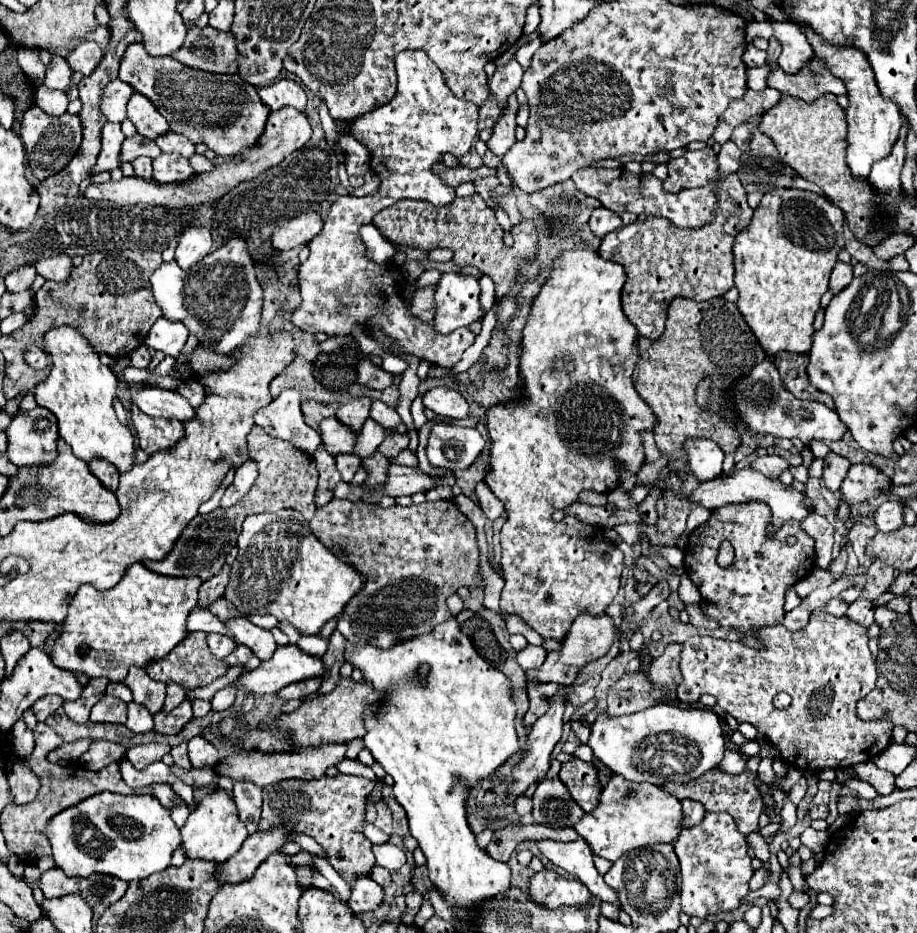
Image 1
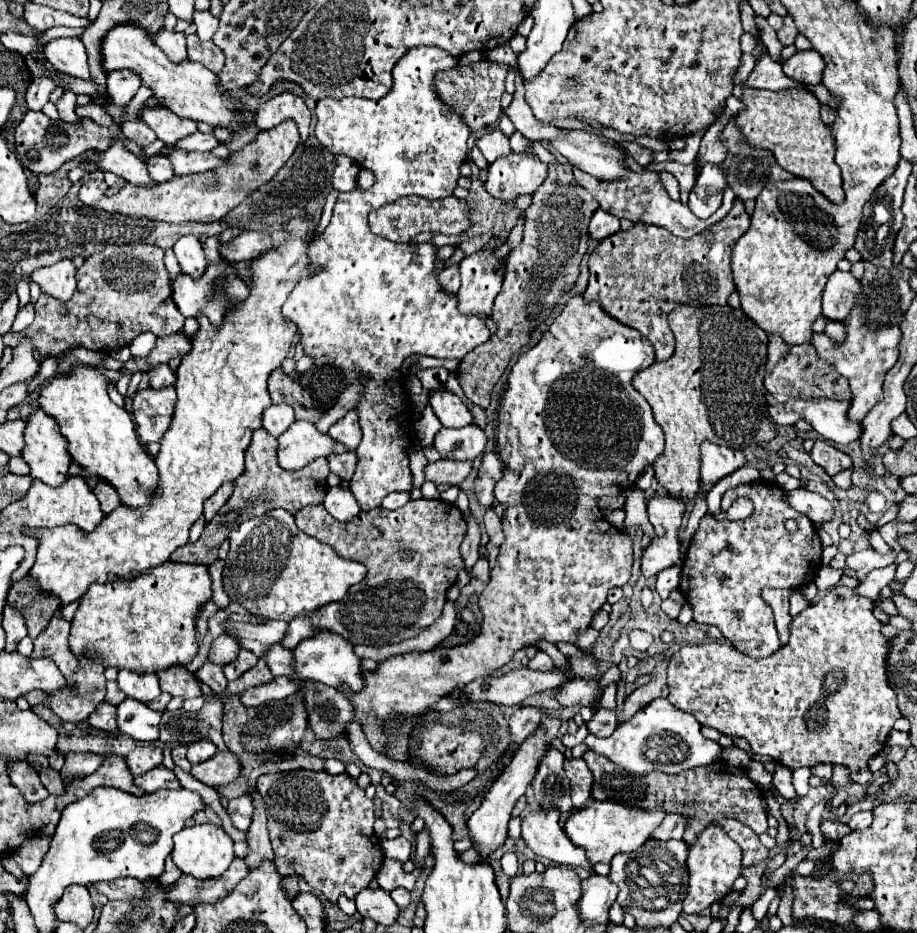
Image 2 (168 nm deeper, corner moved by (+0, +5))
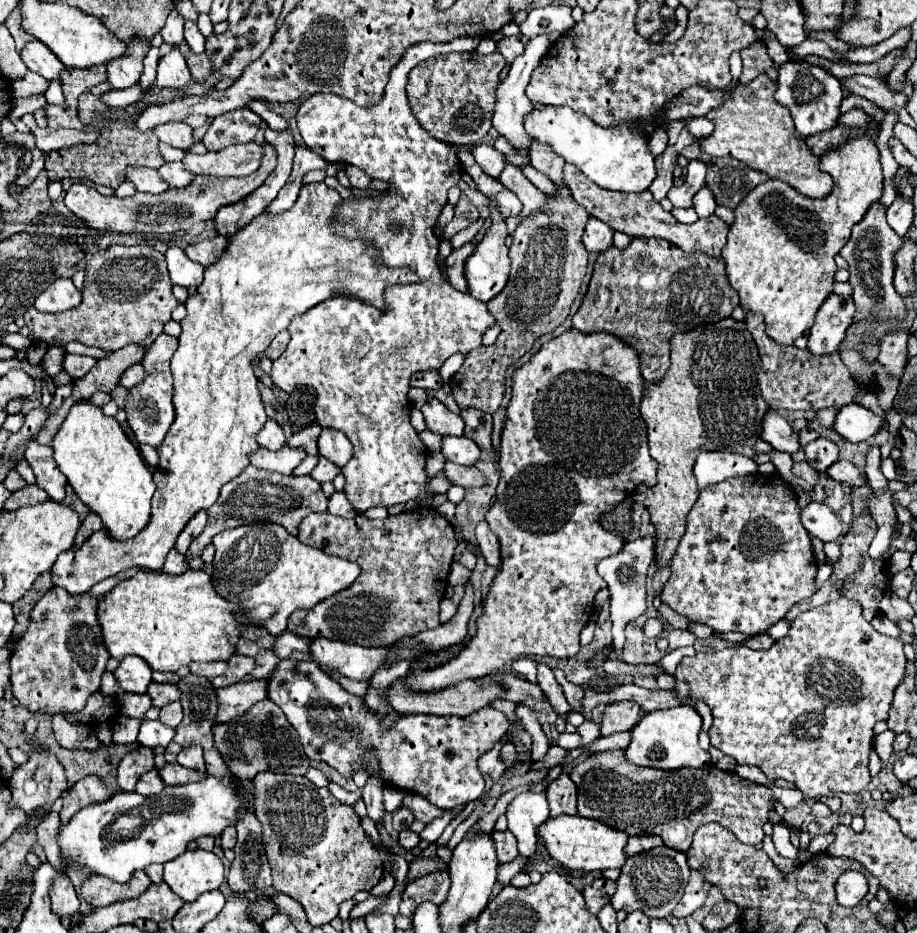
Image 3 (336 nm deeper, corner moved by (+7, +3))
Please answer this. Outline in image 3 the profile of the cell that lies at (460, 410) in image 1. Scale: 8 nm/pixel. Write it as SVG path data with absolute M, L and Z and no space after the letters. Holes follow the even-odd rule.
M431 397L421 409L427 429L439 435L463 435L463 419L449 411L437 397Z

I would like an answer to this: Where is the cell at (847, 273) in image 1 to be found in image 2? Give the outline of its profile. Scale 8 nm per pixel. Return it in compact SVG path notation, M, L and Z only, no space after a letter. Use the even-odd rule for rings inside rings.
M844 271L832 273L824 289L822 315L830 321L846 321L850 317L858 293L860 293L860 281L854 279L852 273Z

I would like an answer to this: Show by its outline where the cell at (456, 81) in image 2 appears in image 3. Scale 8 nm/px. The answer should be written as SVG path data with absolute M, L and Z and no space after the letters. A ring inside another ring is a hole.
M477 51L453 53L419 63L407 83L407 97L417 121L439 141L449 141L457 147L481 143L491 129L495 89L503 67L505 59L497 51L491 55L479 55Z

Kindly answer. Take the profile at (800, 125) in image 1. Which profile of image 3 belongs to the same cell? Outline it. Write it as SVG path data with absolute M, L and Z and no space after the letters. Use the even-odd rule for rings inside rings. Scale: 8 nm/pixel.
M759 75L747 85L737 85L727 101L707 113L707 117L715 123L715 129L709 137L701 139L701 149L713 157L739 159L773 179L789 183L793 189L811 199L823 199L827 193L831 193L833 181L827 177L827 173L821 173L819 157L807 149L805 137L799 137L795 133L789 109L785 105L779 105L773 97L775 89L777 83L767 75Z

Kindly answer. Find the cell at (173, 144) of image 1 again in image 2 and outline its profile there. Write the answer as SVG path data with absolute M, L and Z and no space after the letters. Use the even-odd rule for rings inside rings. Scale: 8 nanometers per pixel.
M194 133L186 139L178 141L178 149L188 149L188 151L210 151L218 145L220 141L214 137L214 133Z

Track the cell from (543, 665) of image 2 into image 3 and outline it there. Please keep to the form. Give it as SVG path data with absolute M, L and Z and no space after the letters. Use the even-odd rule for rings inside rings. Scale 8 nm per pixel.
M539 663L537 665L537 683L543 689L543 693L547 695L547 699L551 701L553 709L557 711L557 715L559 717L565 717L571 709L569 709L569 703L563 697L563 691L561 691L559 683L555 681L553 669L549 665L545 665L545 663Z

